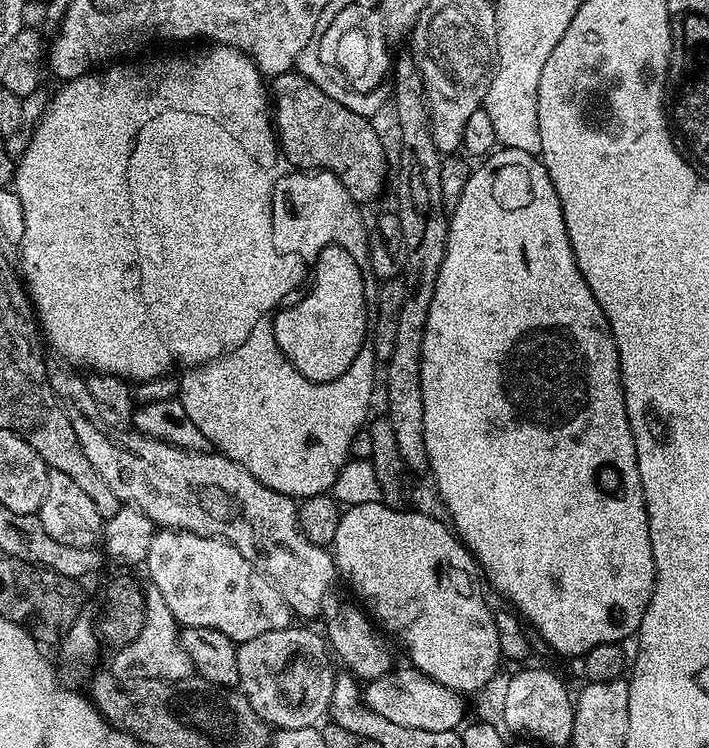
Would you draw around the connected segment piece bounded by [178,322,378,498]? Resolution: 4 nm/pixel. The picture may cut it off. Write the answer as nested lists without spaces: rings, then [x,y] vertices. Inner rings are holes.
[[[261,322],[254,326],[250,336],[246,338],[246,342],[242,342],[234,351],[228,352],[225,356],[220,356],[216,360],[207,360],[205,364],[197,364],[189,367],[185,376],[179,377],[179,395],[178,399],[185,408],[186,414],[190,421],[194,422],[194,426],[198,426],[202,434],[208,440],[209,445],[219,455],[224,456],[228,460],[232,460],[235,464],[241,464],[243,468],[254,478],[258,478],[258,482],[262,482],[262,486],[266,486],[270,490],[274,490],[283,496],[293,498],[303,498],[305,496],[322,496],[325,495],[334,486],[334,478],[338,478],[338,474],[342,470],[342,466],[350,459],[348,452],[352,448],[352,436],[356,436],[365,427],[366,421],[369,419],[368,407],[372,404],[372,387],[376,384],[376,367],[378,361],[376,351],[370,346],[363,346],[358,350],[357,357],[350,363],[345,373],[334,381],[326,381],[320,383],[318,381],[307,380],[292,365],[291,361],[284,356],[282,350],[279,349],[278,342],[275,341],[275,334],[272,326]]]

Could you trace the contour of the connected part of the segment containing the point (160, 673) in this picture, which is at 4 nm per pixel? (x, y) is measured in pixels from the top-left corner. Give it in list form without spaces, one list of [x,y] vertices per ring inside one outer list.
[[[144,588],[144,605],[146,606],[146,622],[142,626],[142,634],[134,638],[126,646],[115,649],[111,654],[110,671],[121,682],[137,680],[191,680],[194,676],[192,659],[180,641],[181,625],[177,624],[170,606],[166,606],[166,598],[157,588]]]

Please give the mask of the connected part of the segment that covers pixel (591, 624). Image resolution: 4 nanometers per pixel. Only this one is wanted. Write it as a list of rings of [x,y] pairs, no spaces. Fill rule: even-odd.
[[[501,147],[477,164],[480,165],[469,171],[466,190],[462,190],[458,206],[450,213],[446,254],[442,258],[442,270],[438,270],[438,282],[434,286],[436,296],[430,302],[425,340],[422,342],[422,400],[444,400],[444,404],[425,406],[428,468],[452,515],[451,527],[464,547],[474,554],[487,583],[492,583],[513,605],[508,604],[540,631],[541,638],[558,655],[583,658],[587,652],[594,650],[594,646],[620,644],[627,636],[628,639],[635,637],[656,581],[648,511],[642,478],[638,474],[634,438],[626,414],[624,387],[620,381],[618,346],[602,306],[578,270],[578,262],[566,234],[562,202],[558,202],[558,190],[554,190],[554,182],[550,182],[543,159],[526,154],[526,150]]]

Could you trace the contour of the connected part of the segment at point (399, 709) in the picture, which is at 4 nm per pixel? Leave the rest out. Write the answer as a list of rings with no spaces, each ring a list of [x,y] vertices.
[[[414,667],[399,668],[376,680],[369,680],[363,685],[363,703],[367,704],[370,710],[374,710],[374,714],[382,714],[382,718],[390,722],[398,722],[398,726],[410,726],[418,730],[435,732],[451,732],[465,723],[465,697],[461,693],[434,682]]]

